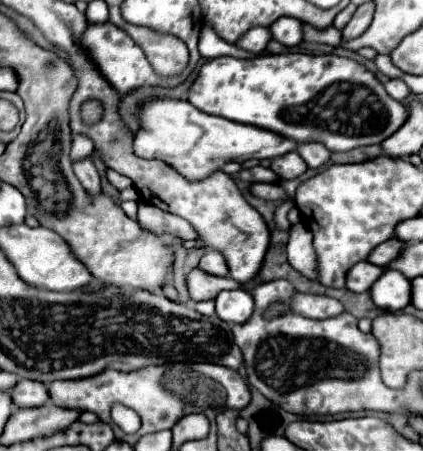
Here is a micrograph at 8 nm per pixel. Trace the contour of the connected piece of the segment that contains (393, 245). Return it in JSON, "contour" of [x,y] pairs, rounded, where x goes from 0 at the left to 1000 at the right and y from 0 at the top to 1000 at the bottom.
{"contour":[[[934,525],[920,530],[920,534],[905,534],[901,543],[891,543],[891,548],[882,552],[882,561],[872,561],[868,579],[882,583],[882,588],[905,592],[910,579],[929,579],[929,570],[939,570],[939,561],[948,557],[948,543],[953,543],[953,534],[943,534],[943,530],[934,530]]]}

